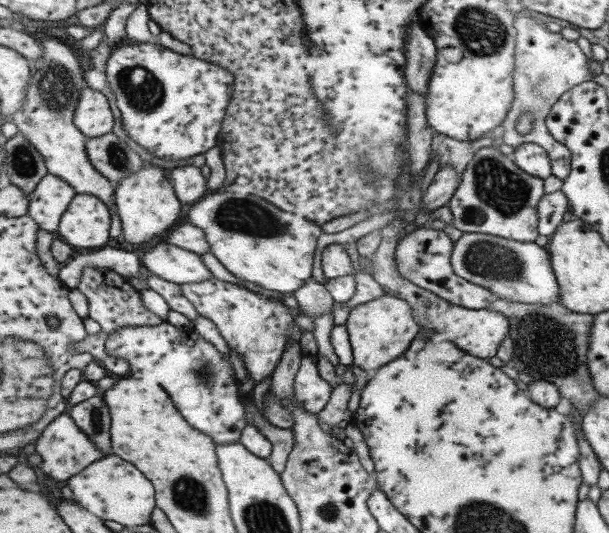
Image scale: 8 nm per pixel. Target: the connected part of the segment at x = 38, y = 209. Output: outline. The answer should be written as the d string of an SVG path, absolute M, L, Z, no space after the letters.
M46 175L36 191L30 194L28 215L48 233L59 232L62 216L76 199L77 191L70 183L54 175Z

